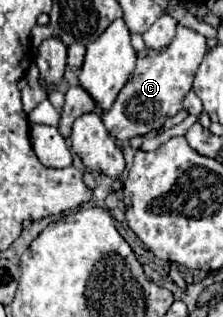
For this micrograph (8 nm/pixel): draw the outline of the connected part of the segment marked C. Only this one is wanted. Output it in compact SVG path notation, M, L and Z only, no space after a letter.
M177 24L177 36L171 46L167 46L167 50L153 56L137 58L137 68L133 76L121 88L111 110L103 114L103 124L111 138L125 142L135 136L145 136L153 130L159 130L167 118L173 118L181 110L181 102L191 90L195 72L207 52L205 40L207 38L193 28Z

